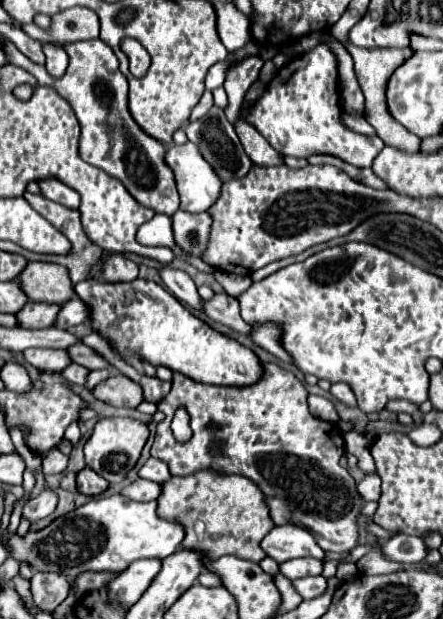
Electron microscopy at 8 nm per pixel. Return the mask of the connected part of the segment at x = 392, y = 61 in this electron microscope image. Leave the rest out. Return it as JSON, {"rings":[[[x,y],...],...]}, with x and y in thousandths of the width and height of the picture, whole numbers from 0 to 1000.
{"rings":[[[783,71],[783,81],[797,90],[801,120],[815,136],[815,145],[824,152],[824,194],[851,210],[851,220],[869,233],[892,236],[901,242],[919,242],[919,246],[946,242],[950,223],[937,223],[937,216],[928,216],[914,204],[901,204],[901,197],[892,197],[892,191],[883,191],[883,184],[874,184],[874,126],[883,126],[883,120],[896,113],[896,107],[905,107],[910,100],[919,100],[919,94],[928,94],[932,81],[926,76],[828,81],[828,78],[806,78],[806,74],[788,74],[788,71]]]}

